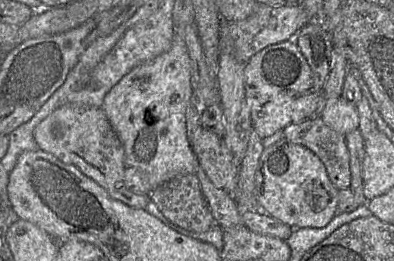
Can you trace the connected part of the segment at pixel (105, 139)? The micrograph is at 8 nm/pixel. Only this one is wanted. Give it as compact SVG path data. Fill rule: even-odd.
M64 105L37 125L34 139L39 150L53 155L64 164L76 166L84 175L101 185L114 199L133 208L146 210L151 201L150 195L136 194L126 187L125 148L102 107Z

